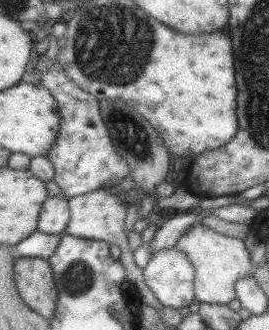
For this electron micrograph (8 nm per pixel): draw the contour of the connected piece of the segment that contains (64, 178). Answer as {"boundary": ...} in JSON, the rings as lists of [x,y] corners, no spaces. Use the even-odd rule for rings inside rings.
{"boundary":[[[54,63],[48,71],[38,75],[38,83],[42,83],[44,88],[50,90],[62,117],[58,137],[46,155],[55,169],[54,180],[67,198],[119,184],[126,177],[130,177],[131,167],[123,157],[120,157],[108,134],[108,128],[100,114],[101,101],[78,87],[64,73],[64,69]]]}

